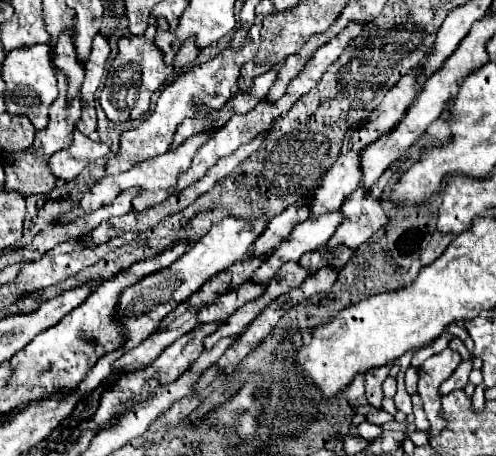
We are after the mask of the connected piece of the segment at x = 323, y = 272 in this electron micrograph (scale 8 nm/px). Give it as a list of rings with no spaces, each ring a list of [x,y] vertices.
[[[321,268],[313,276],[309,276],[309,280],[305,280],[305,284],[301,288],[293,290],[291,296],[295,298],[295,302],[299,302],[299,300],[309,298],[313,294],[319,294],[323,290],[329,290],[337,282],[337,276],[339,276],[339,270],[335,270],[335,268]]]

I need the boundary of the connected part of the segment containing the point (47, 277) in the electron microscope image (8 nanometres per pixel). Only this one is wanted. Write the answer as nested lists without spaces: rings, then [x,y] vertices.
[[[79,240],[57,244],[41,260],[23,264],[15,280],[15,292],[33,294],[37,290],[45,290],[47,286],[59,284],[93,266],[101,260],[103,254],[111,250],[107,244],[95,248],[79,248],[77,242]]]

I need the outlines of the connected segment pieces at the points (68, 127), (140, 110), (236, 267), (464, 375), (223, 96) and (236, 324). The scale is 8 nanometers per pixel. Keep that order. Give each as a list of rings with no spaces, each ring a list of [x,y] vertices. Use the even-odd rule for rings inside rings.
[[[57,70],[57,82],[59,82],[59,98],[51,104],[49,108],[49,124],[47,128],[43,130],[37,130],[35,132],[35,140],[29,148],[21,150],[21,152],[15,152],[7,166],[5,166],[5,174],[7,174],[7,180],[5,180],[5,188],[9,190],[15,190],[15,192],[21,192],[21,196],[31,196],[31,194],[49,194],[53,188],[55,188],[55,182],[57,178],[53,178],[53,174],[49,172],[47,168],[47,160],[63,150],[63,148],[69,148],[71,140],[73,140],[73,130],[75,130],[75,122],[81,118],[81,94],[77,94],[75,98],[69,98],[67,96],[67,76]]]
[[[151,24],[143,36],[129,36],[129,38],[119,38],[119,52],[113,58],[113,68],[107,72],[105,88],[101,90],[99,104],[107,118],[111,122],[131,122],[147,114],[151,94],[159,90],[169,76],[173,76],[175,68],[167,66],[163,62],[161,50],[153,44],[153,34],[155,34],[155,24]]]
[[[267,256],[249,258],[249,260],[245,258],[245,260],[237,262],[237,264],[233,264],[233,268],[229,268],[229,270],[231,270],[231,286],[237,286],[237,284],[249,280],[249,278],[253,276],[253,272],[263,264],[265,258],[267,258]]]
[[[473,356],[469,360],[463,360],[457,370],[453,372],[453,376],[449,380],[445,380],[445,384],[441,384],[441,394],[449,394],[455,388],[465,388],[465,384],[469,382],[469,374],[473,370]]]
[[[225,50],[219,56],[215,56],[213,60],[205,62],[201,66],[193,66],[189,72],[181,74],[173,84],[169,84],[161,92],[153,114],[147,116],[135,130],[123,132],[119,136],[119,154],[113,158],[113,162],[107,160],[107,164],[105,164],[107,174],[127,172],[133,164],[137,164],[141,160],[149,160],[159,154],[165,154],[169,150],[169,144],[173,142],[173,134],[175,134],[177,126],[185,118],[201,118],[201,116],[207,116],[211,110],[223,108],[227,104],[227,100],[233,96],[233,86],[237,84],[237,76],[239,76],[243,64],[245,64],[245,56],[241,50],[239,52]]]
[[[249,302],[249,304],[241,306],[233,316],[229,316],[229,320],[227,320],[217,332],[213,332],[213,334],[205,340],[205,348],[211,348],[211,346],[213,346],[217,340],[221,340],[221,338],[227,338],[227,336],[231,336],[231,334],[239,334],[241,330],[245,330],[245,328],[257,318],[257,314],[259,314],[257,302]]]

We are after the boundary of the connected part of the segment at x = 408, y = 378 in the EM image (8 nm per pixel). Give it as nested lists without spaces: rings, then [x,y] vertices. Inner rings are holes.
[[[410,366],[405,373],[405,388],[410,395],[413,395],[417,393],[417,386],[419,380],[417,369],[413,366]]]

